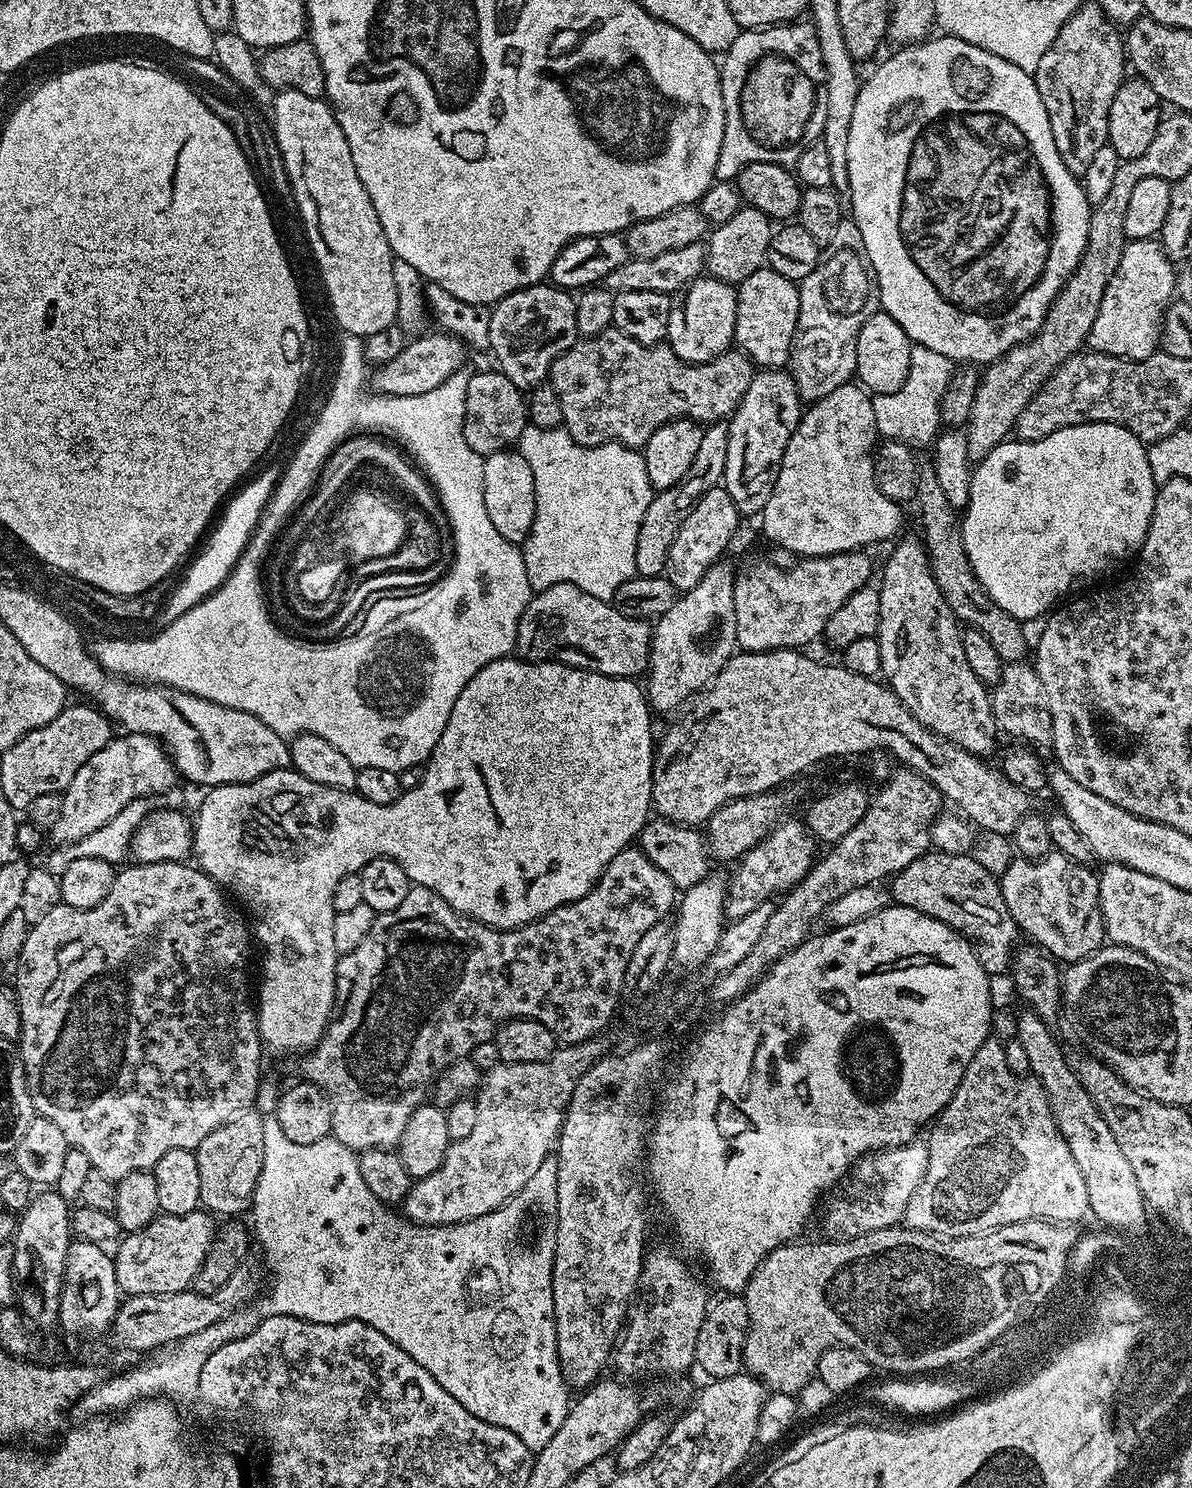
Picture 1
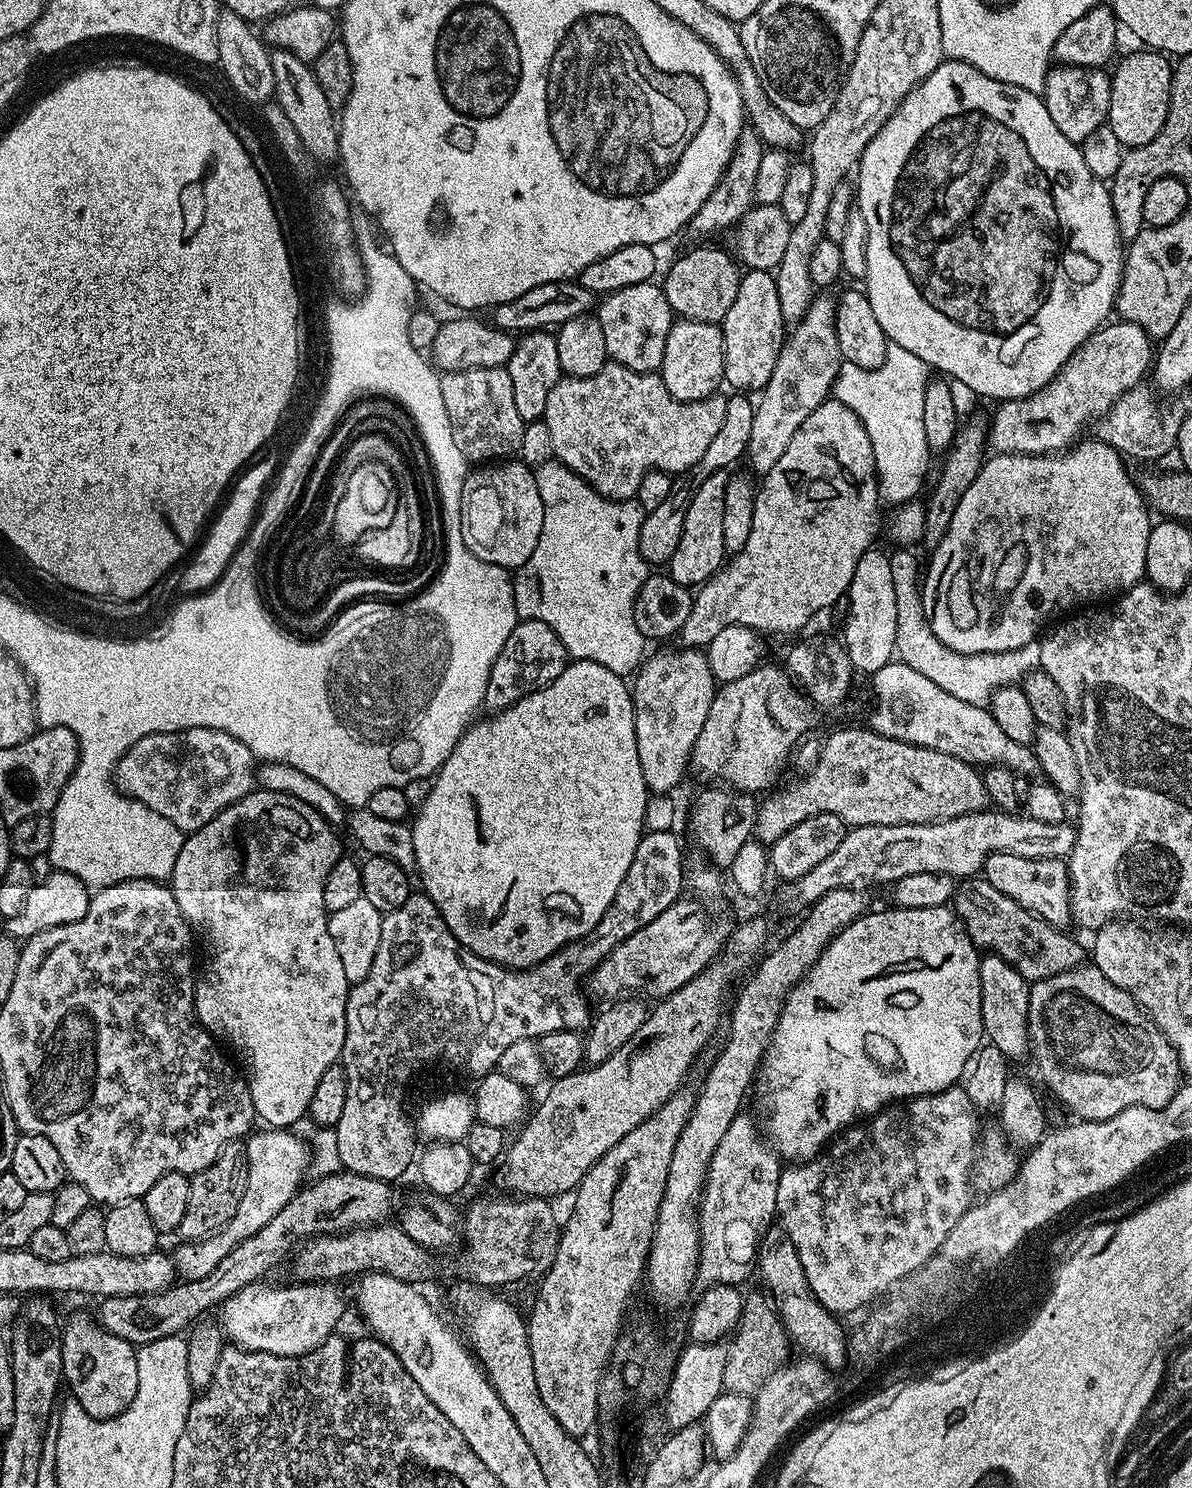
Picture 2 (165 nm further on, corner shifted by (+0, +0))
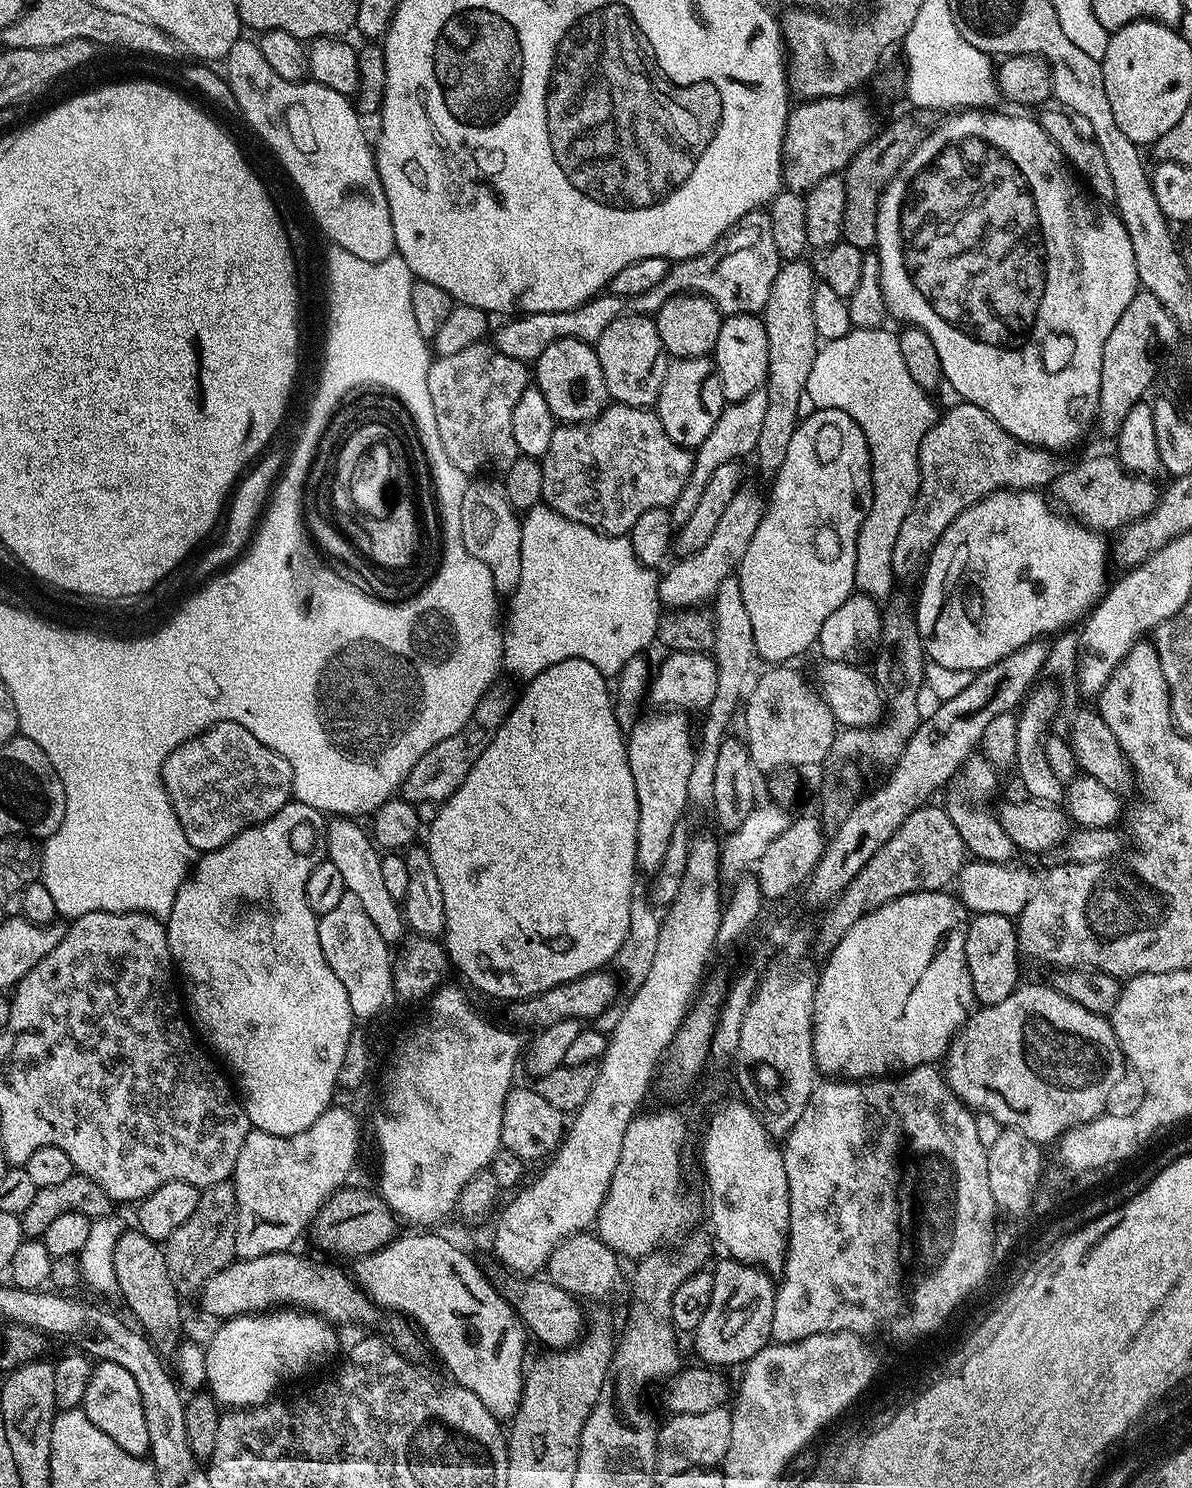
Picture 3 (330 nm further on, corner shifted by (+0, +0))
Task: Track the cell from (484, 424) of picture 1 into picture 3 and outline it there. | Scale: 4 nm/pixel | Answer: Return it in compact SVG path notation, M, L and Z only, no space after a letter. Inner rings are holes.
M479 342L458 350L453 356L436 356L428 366L430 402L434 402L434 422L438 422L438 438L446 450L446 458L466 474L503 474L520 455L514 442L514 406L522 398L522 390L530 386L530 368L525 361L506 358L495 346Z

